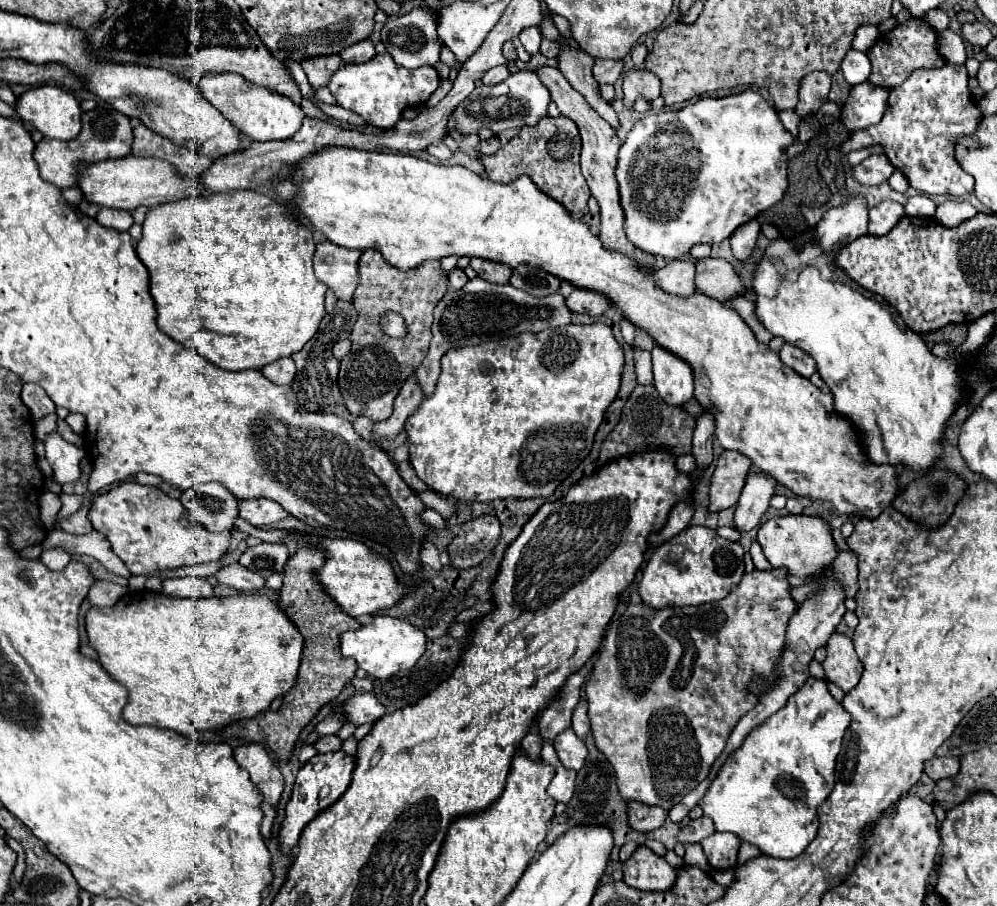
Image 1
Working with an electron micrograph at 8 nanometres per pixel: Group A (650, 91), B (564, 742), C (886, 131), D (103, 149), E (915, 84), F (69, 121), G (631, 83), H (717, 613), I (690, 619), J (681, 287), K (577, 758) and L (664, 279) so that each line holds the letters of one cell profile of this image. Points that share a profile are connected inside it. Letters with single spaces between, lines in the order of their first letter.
A G
B K
C E
D
F
H I
J L

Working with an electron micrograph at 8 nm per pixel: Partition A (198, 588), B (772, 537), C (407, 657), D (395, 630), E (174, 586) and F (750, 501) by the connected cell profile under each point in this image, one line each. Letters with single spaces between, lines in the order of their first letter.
A E
B
C D
F

